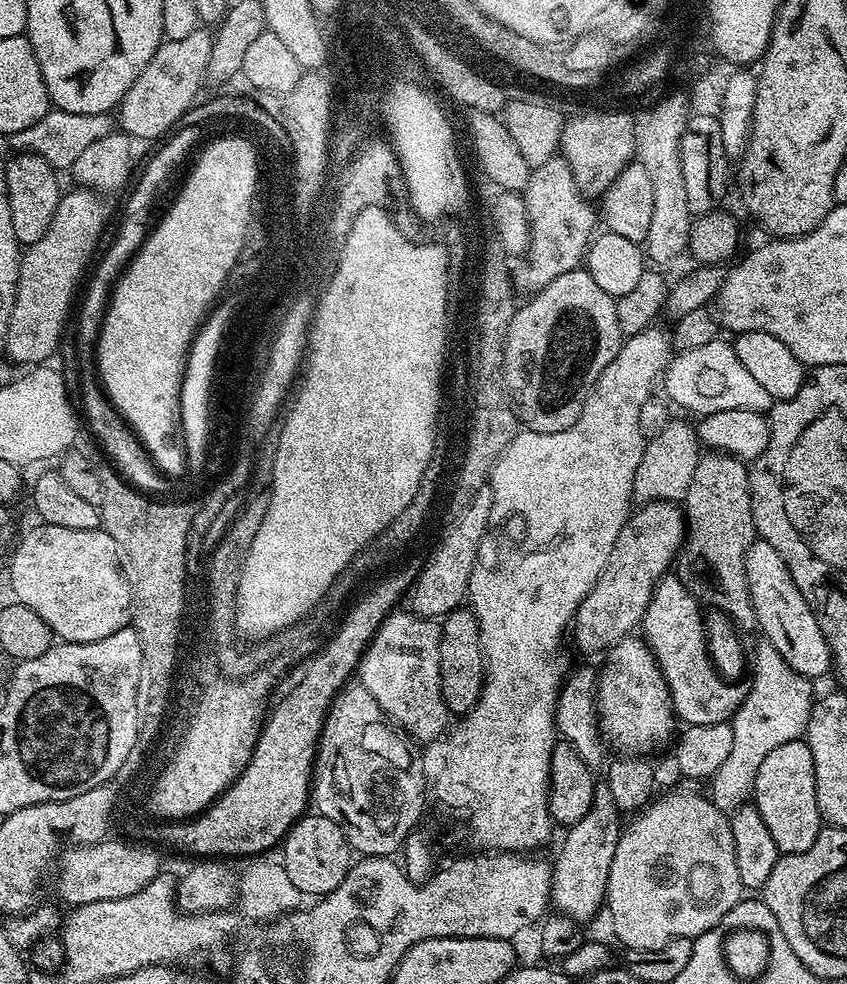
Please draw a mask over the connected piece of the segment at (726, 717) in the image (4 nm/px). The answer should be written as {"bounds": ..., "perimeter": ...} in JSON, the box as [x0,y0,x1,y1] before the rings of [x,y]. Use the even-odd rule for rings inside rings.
{"bounds":[642,574,745,726],"perimeter":[[[675,574],[664,576],[656,585],[642,621],[642,636],[660,663],[672,695],[672,709],[685,725],[710,726],[731,721],[744,700],[745,685],[729,682],[717,672],[707,648],[705,613],[700,612],[699,602]]]}

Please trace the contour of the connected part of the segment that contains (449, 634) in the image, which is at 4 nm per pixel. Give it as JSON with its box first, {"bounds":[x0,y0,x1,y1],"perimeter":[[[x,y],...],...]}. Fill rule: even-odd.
{"bounds":[440,606,484,718],"perimeter":[[[461,606],[443,617],[440,625],[440,681],[449,713],[459,718],[478,702],[484,685],[484,651],[476,616]]]}

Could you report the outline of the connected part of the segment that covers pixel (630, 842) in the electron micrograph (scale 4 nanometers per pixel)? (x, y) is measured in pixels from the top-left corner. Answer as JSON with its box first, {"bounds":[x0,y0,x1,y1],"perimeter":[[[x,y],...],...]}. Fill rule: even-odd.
{"bounds":[606,792,742,954],"perimeter":[[[676,792],[673,796],[661,795],[653,799],[647,808],[643,809],[635,817],[632,825],[625,827],[620,833],[618,850],[614,850],[614,866],[610,866],[610,878],[608,879],[608,895],[606,897],[606,912],[612,915],[612,932],[632,952],[654,954],[663,945],[670,943],[674,938],[686,938],[692,940],[701,936],[706,930],[710,930],[728,911],[740,903],[742,889],[738,878],[738,861],[734,859],[734,834],[731,819],[725,813],[720,812],[716,805],[707,795],[695,796],[692,792]]]}

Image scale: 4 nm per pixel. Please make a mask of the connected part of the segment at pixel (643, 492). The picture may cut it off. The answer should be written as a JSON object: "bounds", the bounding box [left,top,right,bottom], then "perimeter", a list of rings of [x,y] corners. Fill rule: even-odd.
{"bounds":[633,419,702,502],"perimeter":[[[669,419],[667,426],[645,443],[642,462],[638,462],[638,470],[634,474],[633,497],[640,502],[683,501],[701,455],[702,445],[695,427],[684,420]]]}

